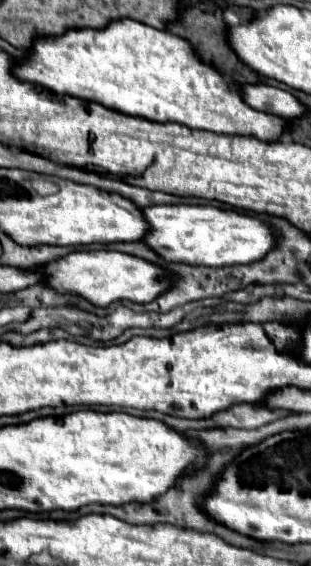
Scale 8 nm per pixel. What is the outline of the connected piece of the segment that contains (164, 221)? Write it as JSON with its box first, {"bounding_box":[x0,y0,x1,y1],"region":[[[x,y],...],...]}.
{"bounding_box":[141,205,275,267],"region":[[[153,205],[143,207],[141,213],[149,223],[149,231],[141,241],[167,263],[205,267],[243,265],[259,261],[275,245],[273,231],[265,223],[229,209],[223,211],[211,205]]]}

